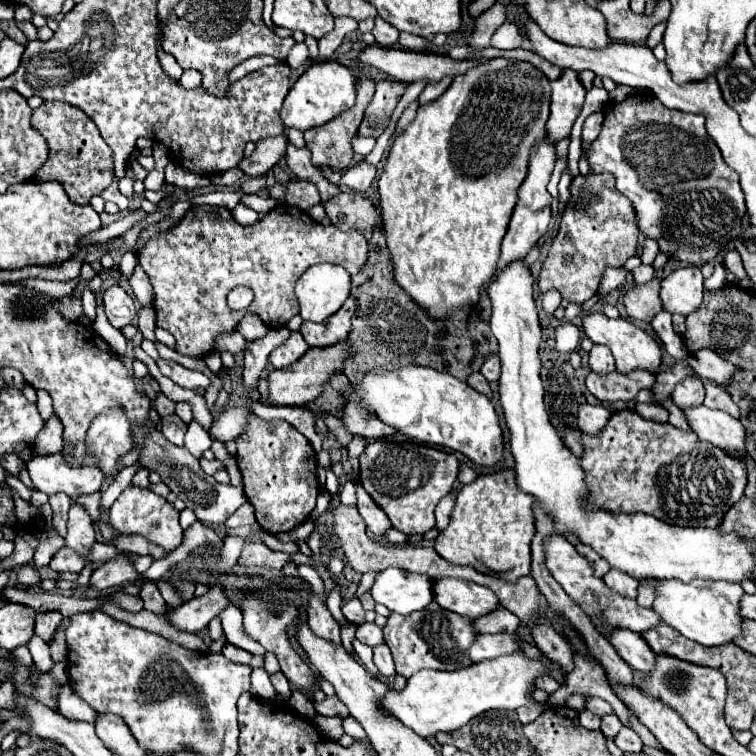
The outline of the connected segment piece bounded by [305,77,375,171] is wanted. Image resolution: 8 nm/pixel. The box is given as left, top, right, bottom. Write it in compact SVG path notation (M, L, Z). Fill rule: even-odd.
M367 77L367 79L359 79L357 81L357 101L351 109L347 109L347 113L341 113L339 117L327 121L327 125L319 125L315 129L307 129L305 131L305 147L311 151L311 161L315 167L331 167L331 169L339 169L345 171L351 163L353 163L353 149L351 149L351 139L357 135L357 127L363 119L363 113L371 101L375 93L375 83Z

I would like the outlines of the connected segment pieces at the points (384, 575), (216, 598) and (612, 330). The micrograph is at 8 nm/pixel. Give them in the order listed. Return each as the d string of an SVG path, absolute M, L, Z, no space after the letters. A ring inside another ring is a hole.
M387 567L377 573L371 587L371 597L389 611L409 615L411 611L425 609L433 601L433 583L427 575Z
M217 583L203 597L195 597L193 601L183 603L179 609L169 613L169 619L181 631L199 633L227 605L231 605L231 601L229 601L229 597L225 593L225 587L221 583Z
M595 311L595 313L583 315L581 329L587 339L591 339L593 343L599 343L599 345L607 345L611 349L619 373L629 373L633 369L645 369L649 373L657 373L657 369L661 365L659 343L651 335L647 335L639 327L635 327L633 323L623 321L623 319L609 319L603 313Z

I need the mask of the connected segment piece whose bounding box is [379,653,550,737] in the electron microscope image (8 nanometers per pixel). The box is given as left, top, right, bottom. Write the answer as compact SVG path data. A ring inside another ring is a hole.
M523 653L501 655L451 673L423 669L407 679L403 691L389 689L387 695L379 699L379 707L421 737L431 737L439 731L451 733L489 709L517 709L521 705L549 708L549 704L533 701L529 697L529 691L535 687L533 679L541 673L547 673L547 667Z

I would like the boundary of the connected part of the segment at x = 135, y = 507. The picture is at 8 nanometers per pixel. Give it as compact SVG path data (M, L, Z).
M129 485L117 497L117 501L111 505L109 523L117 533L123 533L123 535L141 533L145 539L163 547L167 553L177 549L183 539L183 531L179 525L179 511L169 501L165 501L161 495L155 495L149 489L141 489L141 487L133 487L133 485Z

